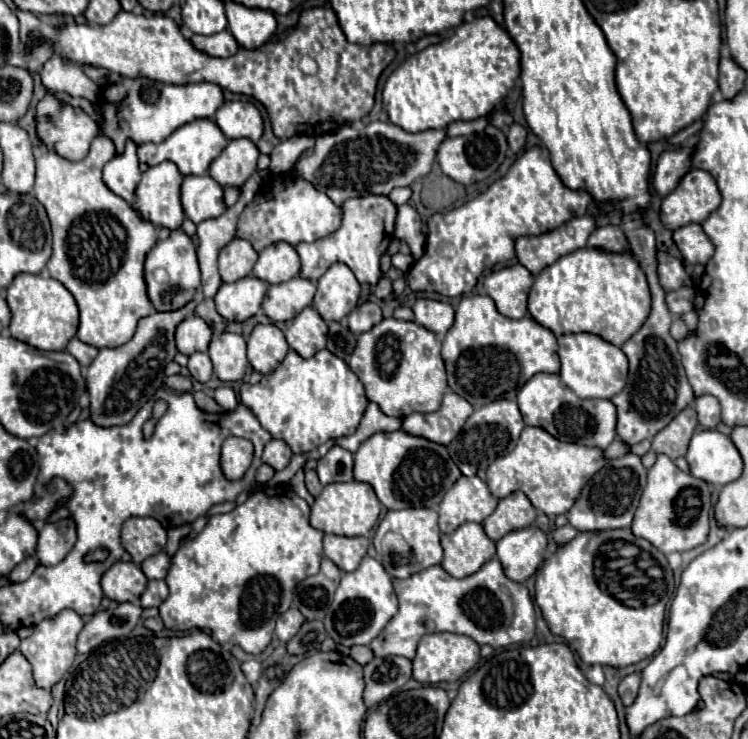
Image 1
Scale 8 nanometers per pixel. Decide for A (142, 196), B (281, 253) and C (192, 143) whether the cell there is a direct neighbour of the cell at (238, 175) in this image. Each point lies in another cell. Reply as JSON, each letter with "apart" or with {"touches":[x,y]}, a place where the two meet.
{"A":"apart","B":"apart","C":{"touches":[216,156]}}

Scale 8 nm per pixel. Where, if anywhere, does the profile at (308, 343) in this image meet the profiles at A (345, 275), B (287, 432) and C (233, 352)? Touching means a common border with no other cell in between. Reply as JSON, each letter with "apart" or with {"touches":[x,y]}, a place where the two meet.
{"A":{"touches":[319,314]},"B":{"touches":[302,356]},"C":"apart"}

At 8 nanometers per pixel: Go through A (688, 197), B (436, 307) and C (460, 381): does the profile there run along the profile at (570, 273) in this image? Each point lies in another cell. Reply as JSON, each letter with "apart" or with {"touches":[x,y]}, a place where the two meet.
{"A":"apart","B":"apart","C":{"touches":[543,325]}}

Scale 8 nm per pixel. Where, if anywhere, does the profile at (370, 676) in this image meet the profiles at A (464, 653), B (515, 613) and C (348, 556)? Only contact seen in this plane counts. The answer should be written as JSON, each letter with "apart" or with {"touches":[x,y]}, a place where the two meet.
{"A":{"touches":[412,670]},"B":{"touches":[394,655]},"C":"apart"}

